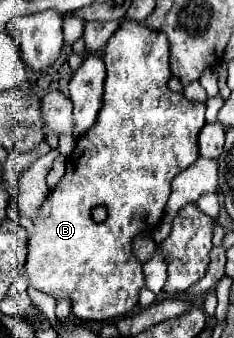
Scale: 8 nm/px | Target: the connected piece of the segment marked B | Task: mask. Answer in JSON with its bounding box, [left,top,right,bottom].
[26,19,206,321]

